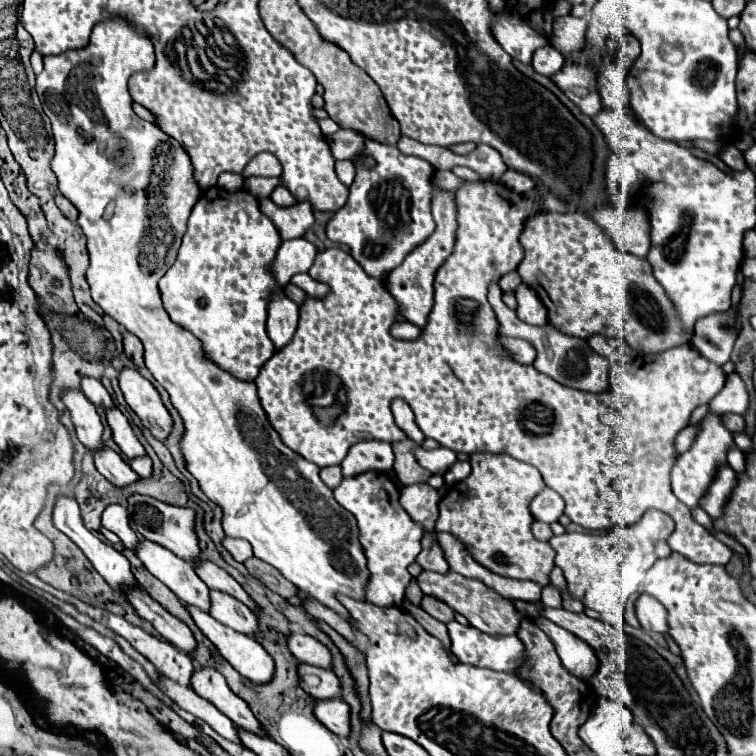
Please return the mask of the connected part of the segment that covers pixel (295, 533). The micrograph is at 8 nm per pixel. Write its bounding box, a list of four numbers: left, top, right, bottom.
[36,18,370,624]

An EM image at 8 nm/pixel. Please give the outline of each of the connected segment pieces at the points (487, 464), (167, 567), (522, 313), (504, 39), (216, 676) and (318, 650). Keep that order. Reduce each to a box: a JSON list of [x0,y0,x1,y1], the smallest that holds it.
[[436,454,556,584],[136,538,210,612],[515,283,548,324],[492,15,546,64],[192,668,268,736],[288,634,332,670]]

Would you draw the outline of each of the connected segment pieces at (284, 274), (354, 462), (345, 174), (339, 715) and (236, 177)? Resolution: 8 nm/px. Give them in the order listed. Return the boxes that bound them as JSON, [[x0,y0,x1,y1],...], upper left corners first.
[[272,238,316,284],[340,440,394,477],[335,160,356,186],[314,700,350,736],[218,172,244,192]]

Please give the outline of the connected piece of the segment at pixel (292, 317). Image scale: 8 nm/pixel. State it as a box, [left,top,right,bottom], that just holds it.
[267,294,298,350]

